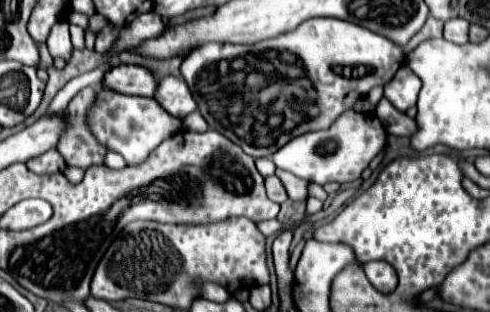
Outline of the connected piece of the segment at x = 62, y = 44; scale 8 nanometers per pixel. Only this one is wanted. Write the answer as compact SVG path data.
M58 20L52 30L50 30L50 36L48 36L48 50L50 54L56 58L64 58L68 60L70 54L72 54L72 42L70 42L70 32L68 32L68 20Z

